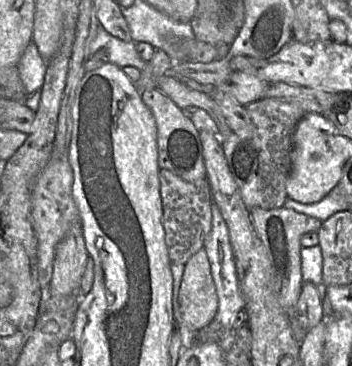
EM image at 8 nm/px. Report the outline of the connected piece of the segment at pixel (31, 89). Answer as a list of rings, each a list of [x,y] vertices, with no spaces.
[[[33,40],[24,50],[17,67],[28,96],[41,89],[44,83],[47,63]]]

